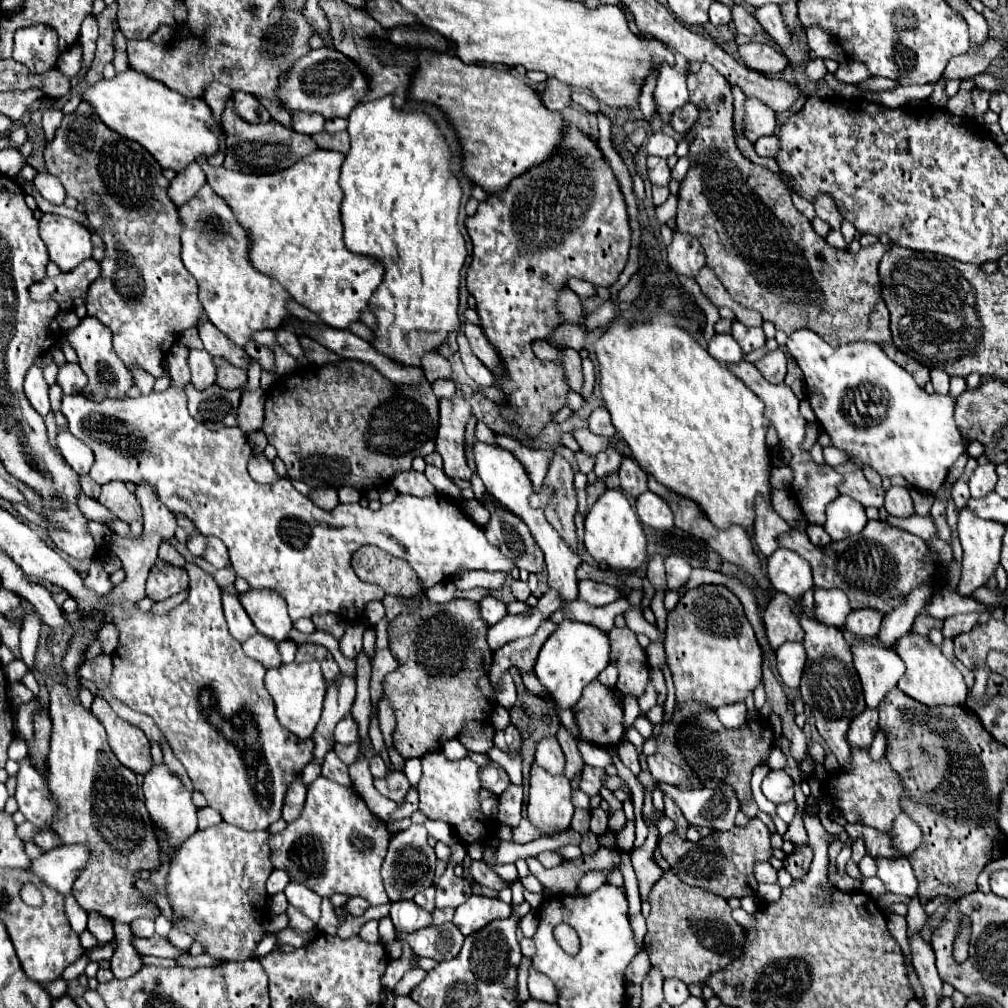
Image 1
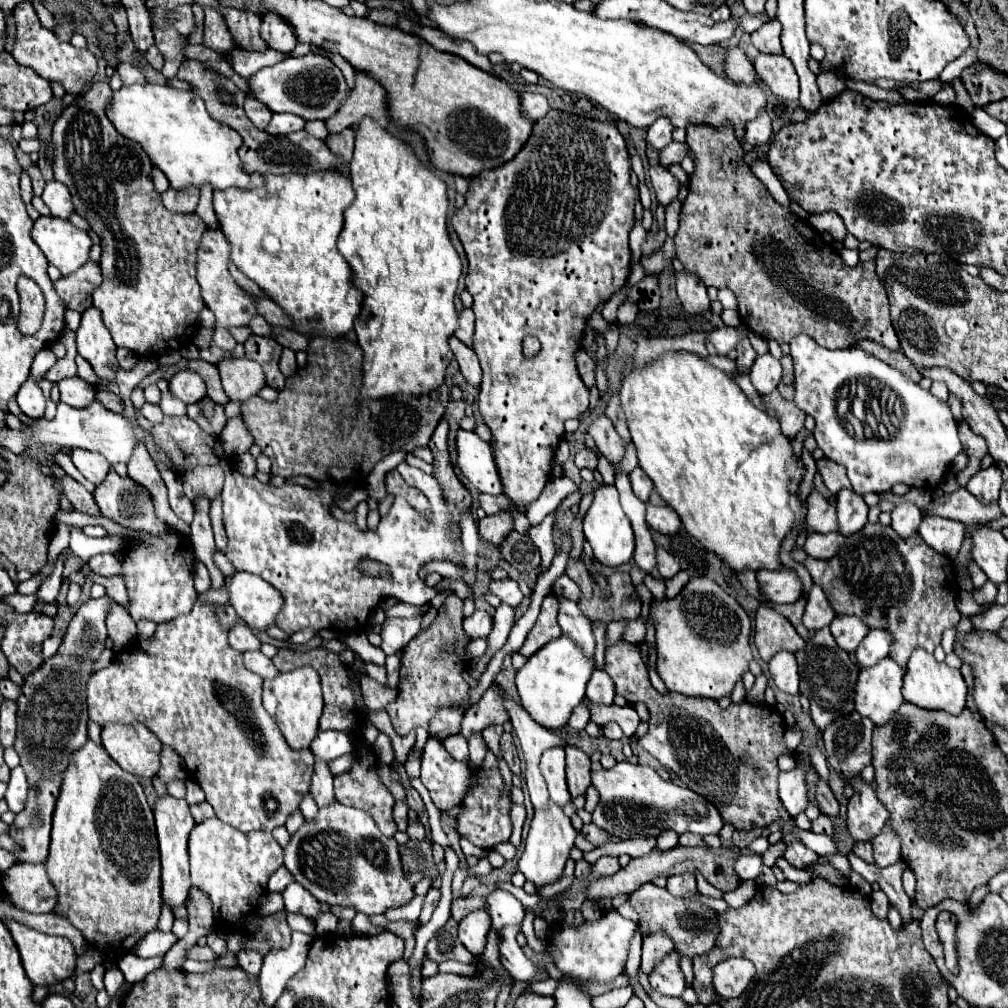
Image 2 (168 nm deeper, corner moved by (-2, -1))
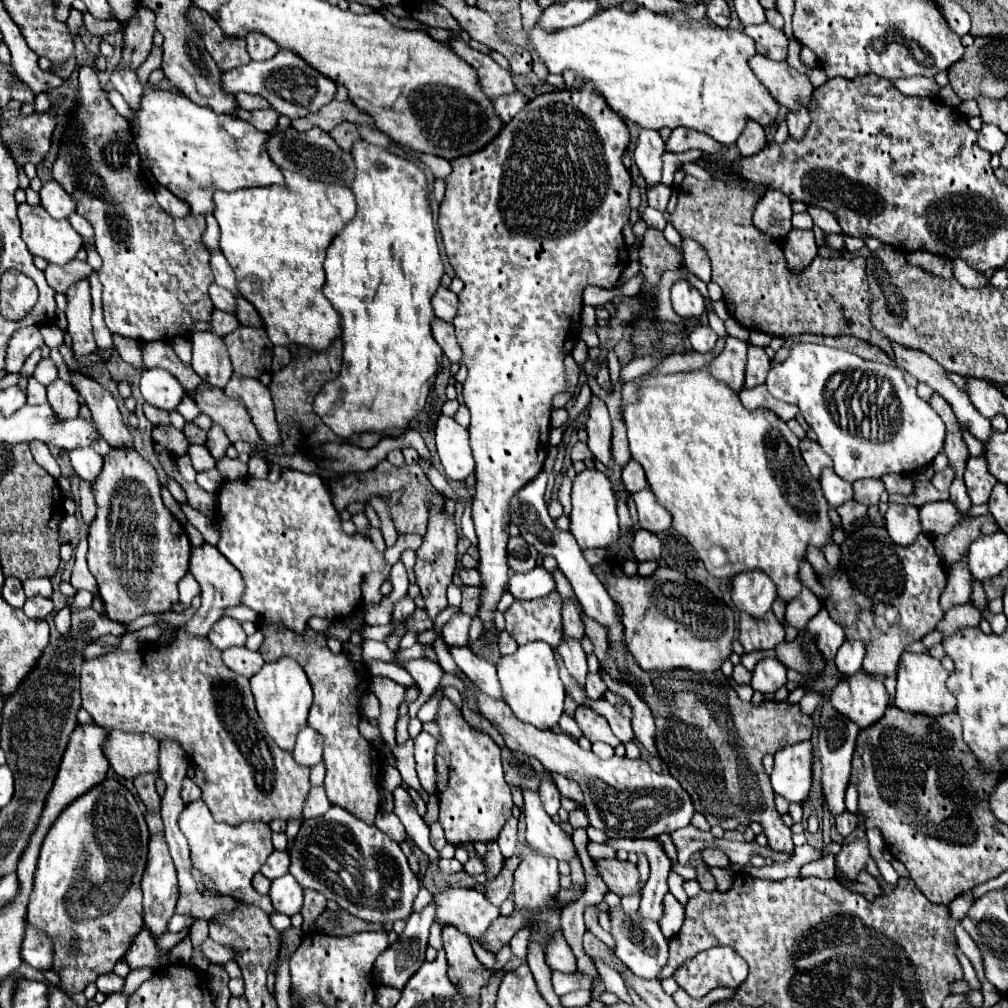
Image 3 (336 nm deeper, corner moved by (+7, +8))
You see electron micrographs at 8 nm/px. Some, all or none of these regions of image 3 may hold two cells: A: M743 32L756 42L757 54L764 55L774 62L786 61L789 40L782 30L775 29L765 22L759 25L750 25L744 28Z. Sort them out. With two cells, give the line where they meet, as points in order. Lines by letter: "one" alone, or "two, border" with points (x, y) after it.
A: one

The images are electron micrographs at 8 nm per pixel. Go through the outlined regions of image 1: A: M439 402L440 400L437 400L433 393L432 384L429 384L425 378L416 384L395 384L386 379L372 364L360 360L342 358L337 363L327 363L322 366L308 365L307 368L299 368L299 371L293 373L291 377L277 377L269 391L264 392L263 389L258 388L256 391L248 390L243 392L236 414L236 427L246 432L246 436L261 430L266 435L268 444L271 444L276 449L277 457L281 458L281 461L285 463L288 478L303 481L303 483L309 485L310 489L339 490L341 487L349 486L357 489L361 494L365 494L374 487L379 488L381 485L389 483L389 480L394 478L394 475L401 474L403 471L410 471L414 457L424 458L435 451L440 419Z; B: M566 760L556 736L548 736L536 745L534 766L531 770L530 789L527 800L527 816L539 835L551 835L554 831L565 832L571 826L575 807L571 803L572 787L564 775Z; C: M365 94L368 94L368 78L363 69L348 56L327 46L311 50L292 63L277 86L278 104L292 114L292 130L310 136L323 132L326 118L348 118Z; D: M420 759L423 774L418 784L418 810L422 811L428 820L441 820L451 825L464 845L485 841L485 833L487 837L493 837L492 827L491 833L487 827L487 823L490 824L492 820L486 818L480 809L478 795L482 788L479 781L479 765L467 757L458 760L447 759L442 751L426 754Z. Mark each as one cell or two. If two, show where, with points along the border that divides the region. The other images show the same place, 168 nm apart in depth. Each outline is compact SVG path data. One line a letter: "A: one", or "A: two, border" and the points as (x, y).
A: two, border (264, 392), (263, 411), (261, 429)
B: two, border (534, 764), (538, 764), (551, 774), (563, 774)
C: two, border (292, 114), (298, 110), (304, 110), (317, 112), (326, 117)
D: one

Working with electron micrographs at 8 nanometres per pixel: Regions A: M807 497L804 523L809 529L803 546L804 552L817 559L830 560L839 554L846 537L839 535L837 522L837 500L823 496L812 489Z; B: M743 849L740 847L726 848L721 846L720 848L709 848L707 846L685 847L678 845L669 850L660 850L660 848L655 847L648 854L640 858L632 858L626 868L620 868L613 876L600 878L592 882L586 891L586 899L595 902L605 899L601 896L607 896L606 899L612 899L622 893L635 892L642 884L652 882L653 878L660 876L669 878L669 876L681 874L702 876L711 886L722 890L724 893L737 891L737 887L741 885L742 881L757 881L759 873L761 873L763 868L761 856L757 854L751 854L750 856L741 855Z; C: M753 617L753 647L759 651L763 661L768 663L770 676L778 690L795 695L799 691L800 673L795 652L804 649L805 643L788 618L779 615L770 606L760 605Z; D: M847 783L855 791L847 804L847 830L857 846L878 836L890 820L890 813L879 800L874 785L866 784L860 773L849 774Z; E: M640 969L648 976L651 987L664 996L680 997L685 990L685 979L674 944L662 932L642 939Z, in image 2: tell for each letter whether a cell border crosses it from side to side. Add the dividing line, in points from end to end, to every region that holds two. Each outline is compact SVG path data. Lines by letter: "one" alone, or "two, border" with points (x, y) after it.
A: two, border (809, 530), (819, 532), (837, 531)
B: two, border (742, 855), (734, 863), (734, 870), (742, 880)
C: two, border (794, 652), (781, 649), (767, 662)
D: one
E: two, border (673, 951), (658, 964), (649, 977)

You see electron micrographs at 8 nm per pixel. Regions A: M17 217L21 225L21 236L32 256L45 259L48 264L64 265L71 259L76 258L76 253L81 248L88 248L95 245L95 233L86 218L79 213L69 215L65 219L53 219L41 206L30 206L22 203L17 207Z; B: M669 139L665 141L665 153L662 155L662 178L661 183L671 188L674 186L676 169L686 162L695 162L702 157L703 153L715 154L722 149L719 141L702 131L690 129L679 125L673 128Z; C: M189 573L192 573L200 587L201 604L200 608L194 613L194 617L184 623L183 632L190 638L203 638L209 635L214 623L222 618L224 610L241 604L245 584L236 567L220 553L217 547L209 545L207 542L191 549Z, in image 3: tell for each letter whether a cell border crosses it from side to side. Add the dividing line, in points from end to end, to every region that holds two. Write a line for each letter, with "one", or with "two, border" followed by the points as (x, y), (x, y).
A: two, border (67, 218), (71, 226), (81, 236), (83, 247)
B: two, border (665, 151), (681, 152), (691, 148), (699, 148), (703, 152)
C: one

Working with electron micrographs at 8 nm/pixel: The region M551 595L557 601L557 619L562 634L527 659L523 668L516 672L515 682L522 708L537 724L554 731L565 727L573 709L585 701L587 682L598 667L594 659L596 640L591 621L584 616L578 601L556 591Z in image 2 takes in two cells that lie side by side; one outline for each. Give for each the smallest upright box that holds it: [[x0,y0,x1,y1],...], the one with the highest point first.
[[551,591,596,657],[515,633,598,730]]

